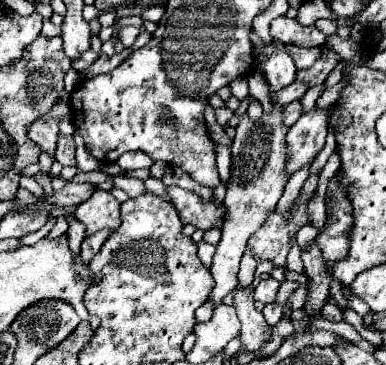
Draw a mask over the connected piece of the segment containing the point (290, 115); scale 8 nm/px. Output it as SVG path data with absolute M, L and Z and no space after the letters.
M294 100L294 102L290 102L288 106L284 106L284 110L282 110L284 126L288 126L288 128L290 128L298 118L300 118L300 102L298 102L298 100Z

